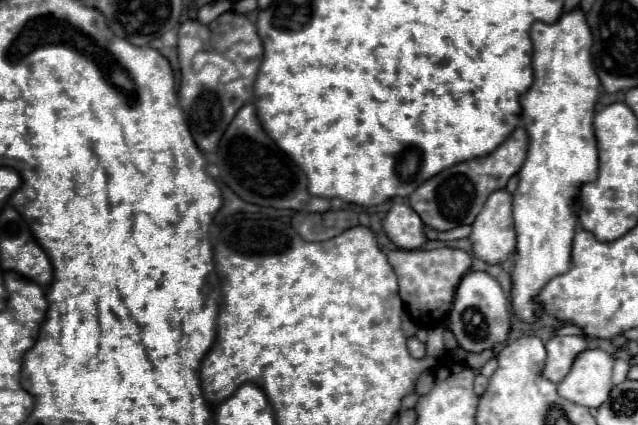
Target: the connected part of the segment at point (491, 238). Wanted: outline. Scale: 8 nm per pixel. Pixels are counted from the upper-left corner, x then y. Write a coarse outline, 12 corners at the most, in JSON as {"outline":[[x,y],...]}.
{"outline":[[494,191],[470,241],[476,257],[504,263],[516,249],[512,195]]}

